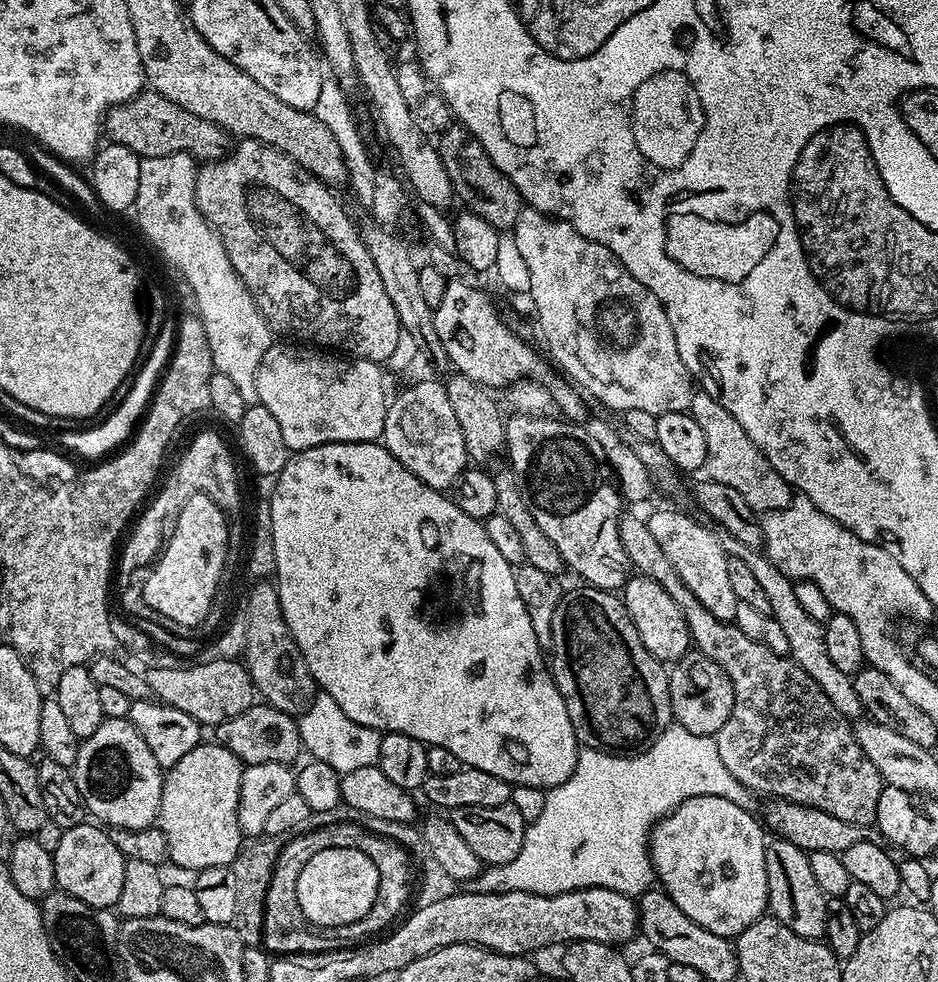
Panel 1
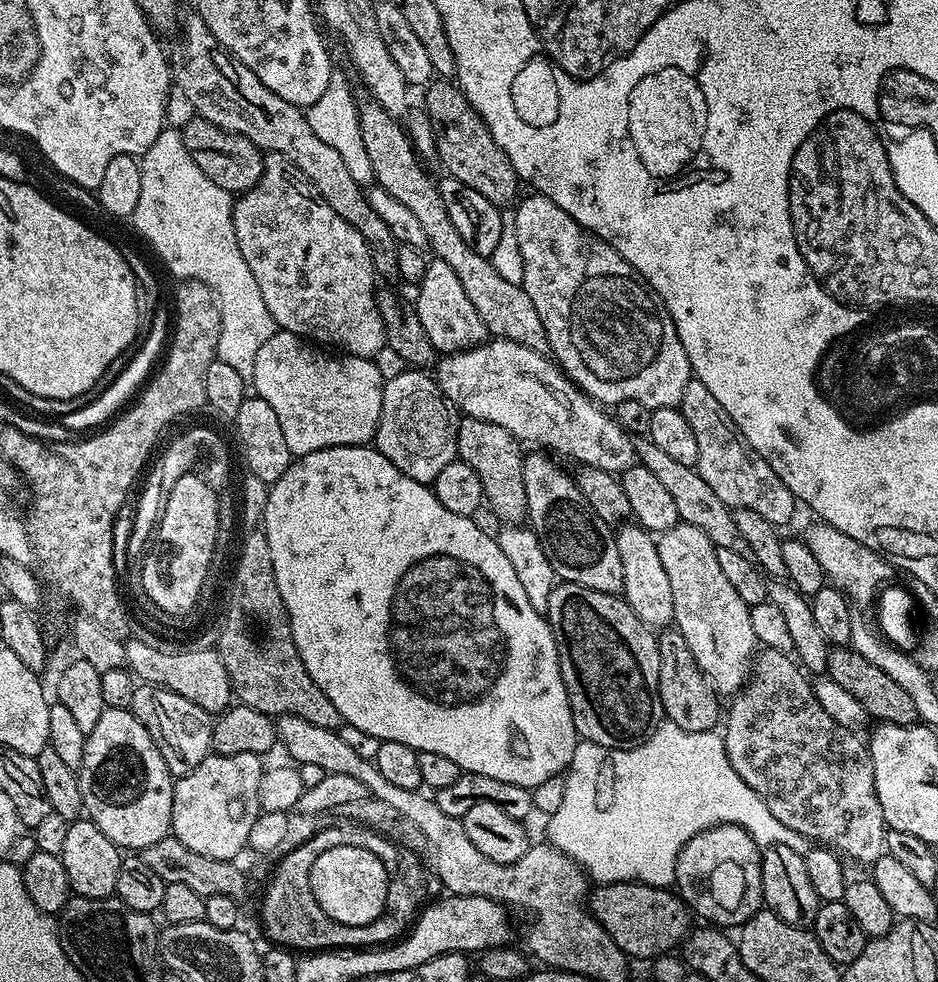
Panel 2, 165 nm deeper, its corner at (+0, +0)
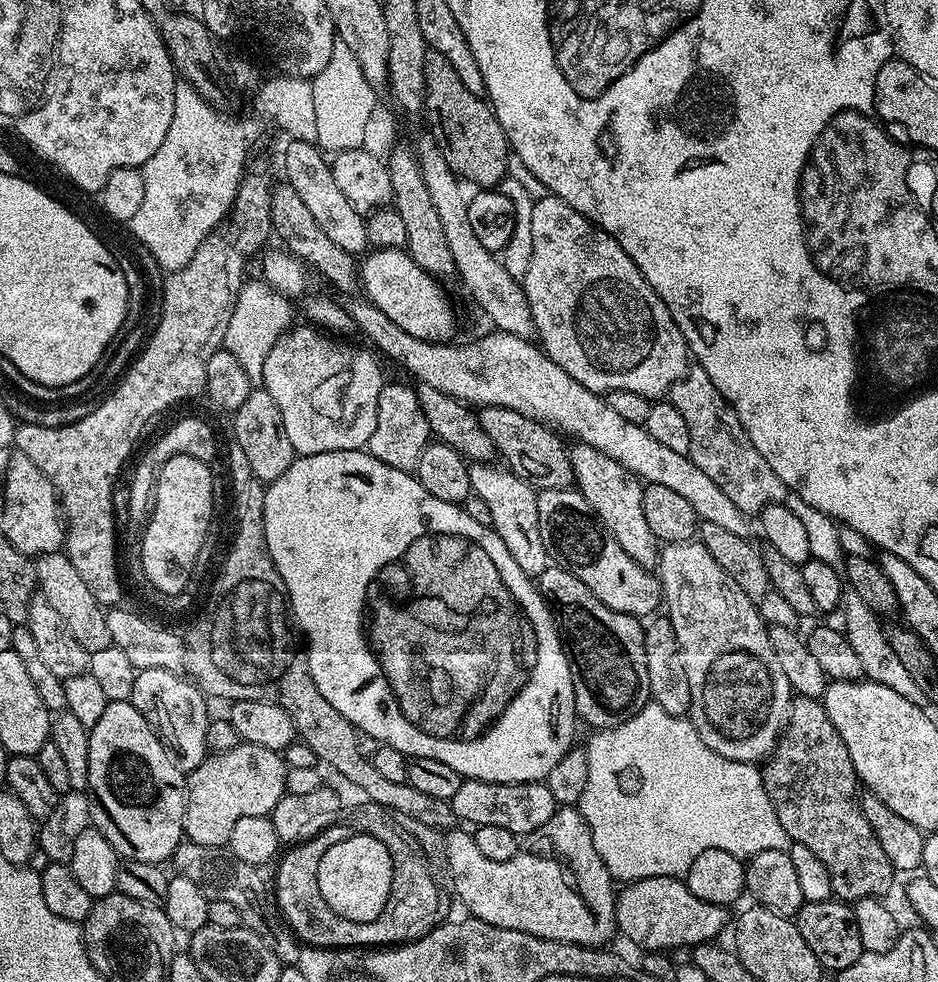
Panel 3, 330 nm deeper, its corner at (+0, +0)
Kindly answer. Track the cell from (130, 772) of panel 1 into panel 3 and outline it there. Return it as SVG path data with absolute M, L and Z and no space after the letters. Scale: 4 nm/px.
M113 700L109 702L105 712L102 713L102 718L98 718L98 722L89 731L88 737L90 738L88 788L94 797L94 802L88 805L88 809L92 815L91 823L107 838L110 846L114 846L117 856L123 859L150 862L151 864L158 865L163 865L165 862L171 861L173 854L176 853L176 847L185 839L184 802L186 799L186 776L179 763L174 759L172 753L165 748L164 743L160 741L160 737L157 736L154 729L146 722L146 718L142 718L142 714L138 714L136 707L127 700Z

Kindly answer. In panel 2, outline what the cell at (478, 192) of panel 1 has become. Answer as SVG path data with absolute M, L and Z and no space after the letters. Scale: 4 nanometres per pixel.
M436 78L423 89L424 108L428 111L428 124L432 127L432 140L436 143L436 152L444 163L443 171L466 182L470 190L478 190L482 198L487 198L498 206L512 206L517 203L516 191L522 188L510 158L494 142L486 122L470 106L466 94L459 84L448 78Z

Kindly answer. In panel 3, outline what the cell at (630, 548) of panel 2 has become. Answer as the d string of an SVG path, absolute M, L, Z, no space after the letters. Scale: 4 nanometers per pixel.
M573 443L570 448L572 474L575 487L586 498L586 502L596 514L596 519L604 525L607 532L638 562L643 568L652 570L658 564L658 541L651 532L643 509L643 492L645 485L640 477L626 470L614 458L594 446Z

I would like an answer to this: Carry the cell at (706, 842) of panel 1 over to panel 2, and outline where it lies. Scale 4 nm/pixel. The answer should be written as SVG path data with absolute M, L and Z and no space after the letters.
M715 824L712 828L696 832L694 838L690 838L690 842L686 842L678 854L675 891L695 915L697 912L704 919L701 921L724 930L735 929L762 908L764 891L760 873L760 853L761 849L750 838L750 834L733 824Z

